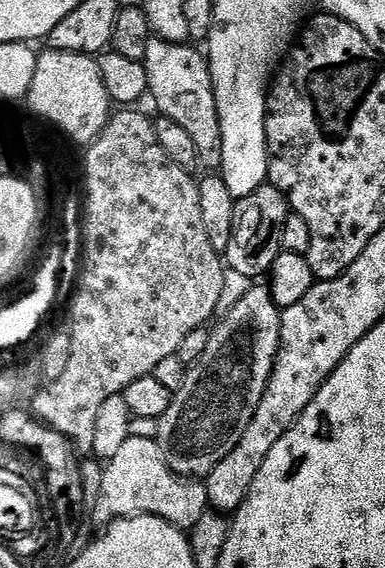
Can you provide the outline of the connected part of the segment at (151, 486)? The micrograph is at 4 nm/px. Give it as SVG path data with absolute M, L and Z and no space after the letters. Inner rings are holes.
M131 436L124 440L120 452L105 463L102 483L98 486L98 499L94 502L94 522L98 528L105 528L118 518L131 518L147 514L170 522L177 530L188 532L200 521L210 505L206 483L202 480L182 478L168 468L158 451L153 437Z

